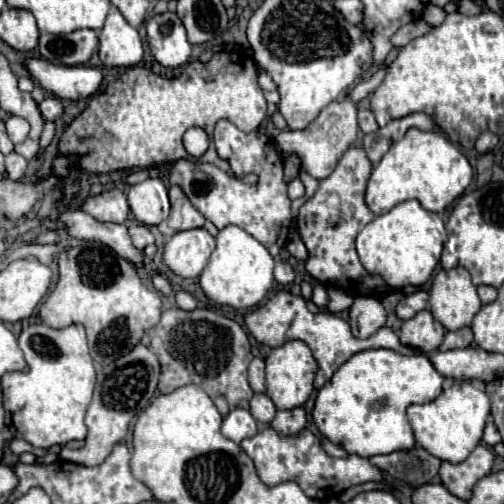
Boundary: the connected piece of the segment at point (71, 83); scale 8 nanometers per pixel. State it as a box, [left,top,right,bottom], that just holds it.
[23,58,102,100]

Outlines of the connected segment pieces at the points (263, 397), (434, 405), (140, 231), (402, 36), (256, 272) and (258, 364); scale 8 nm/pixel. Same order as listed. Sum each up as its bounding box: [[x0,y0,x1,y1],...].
[[249,394,275,422],[407,382,489,464],[129,224,155,250],[391,20,431,46],[199,226,273,308],[249,358,265,392]]

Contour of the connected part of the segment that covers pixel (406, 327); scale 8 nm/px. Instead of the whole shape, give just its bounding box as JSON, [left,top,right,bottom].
[401,310,445,352]

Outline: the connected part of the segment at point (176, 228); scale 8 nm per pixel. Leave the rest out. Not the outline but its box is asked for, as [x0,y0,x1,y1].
[157,186,205,236]

